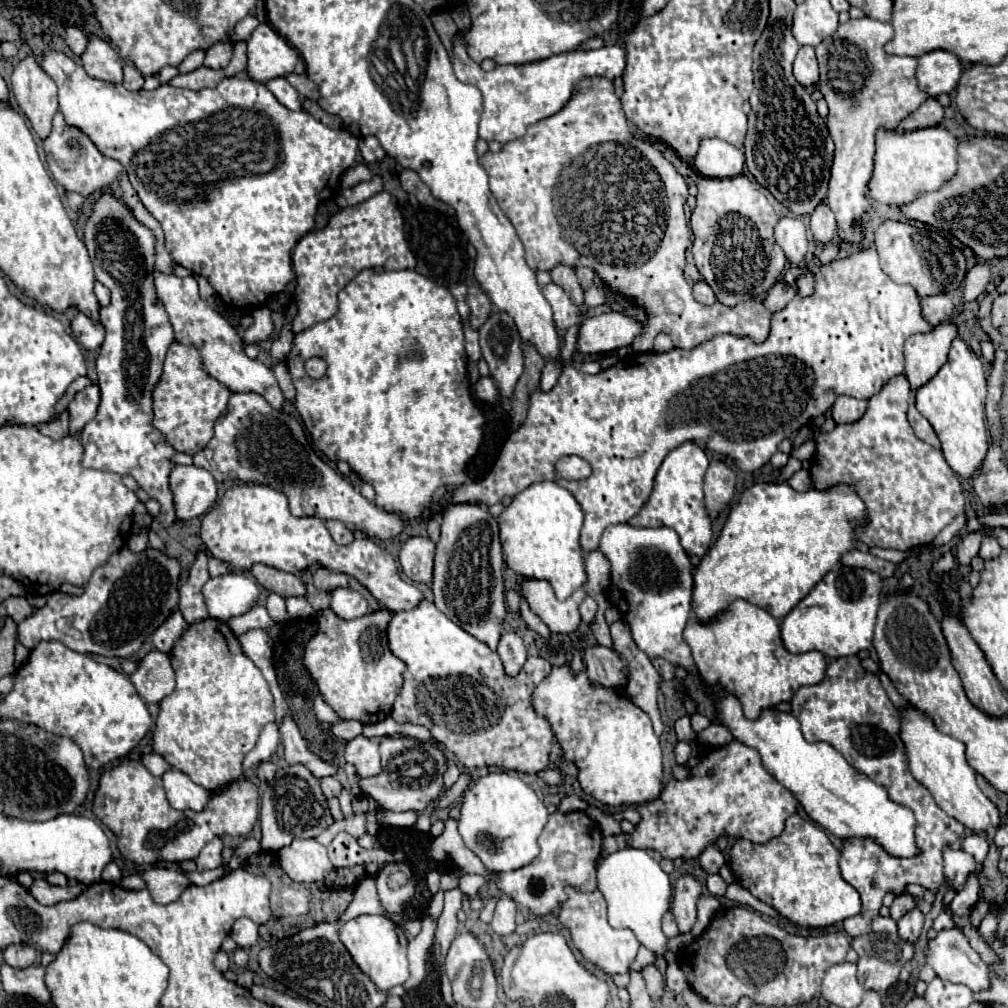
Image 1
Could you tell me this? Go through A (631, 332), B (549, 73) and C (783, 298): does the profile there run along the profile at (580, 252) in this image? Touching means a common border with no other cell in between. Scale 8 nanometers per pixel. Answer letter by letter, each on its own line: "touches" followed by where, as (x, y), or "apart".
A: touches (638, 335)
B: touches (561, 108)
C: touches (765, 307)

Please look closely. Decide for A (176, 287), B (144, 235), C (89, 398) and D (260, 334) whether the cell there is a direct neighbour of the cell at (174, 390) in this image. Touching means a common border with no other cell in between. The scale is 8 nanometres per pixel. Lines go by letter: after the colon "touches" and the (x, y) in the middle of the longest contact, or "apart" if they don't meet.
A: touches (202, 365)
B: touches (152, 402)
C: apart
D: apart

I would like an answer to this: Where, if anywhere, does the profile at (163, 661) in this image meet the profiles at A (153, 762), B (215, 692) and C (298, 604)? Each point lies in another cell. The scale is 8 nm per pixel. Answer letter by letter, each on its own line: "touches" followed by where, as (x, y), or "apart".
A: apart
B: touches (174, 679)
C: apart

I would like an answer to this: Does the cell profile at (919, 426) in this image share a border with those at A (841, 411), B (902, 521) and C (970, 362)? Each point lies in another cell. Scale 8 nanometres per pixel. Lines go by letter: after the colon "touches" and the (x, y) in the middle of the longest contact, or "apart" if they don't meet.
A: apart
B: touches (915, 433)
C: touches (929, 423)

